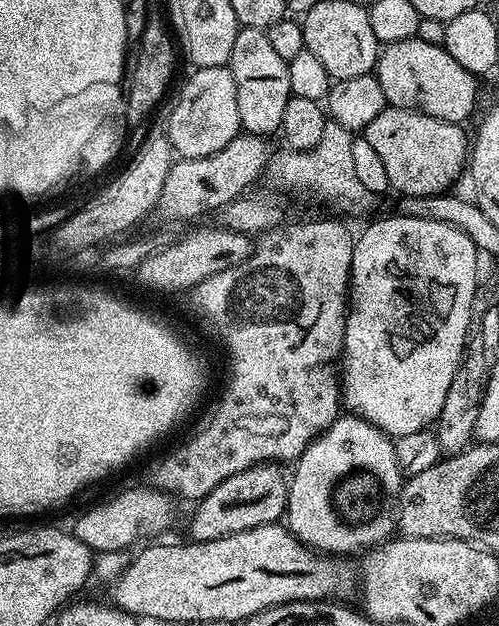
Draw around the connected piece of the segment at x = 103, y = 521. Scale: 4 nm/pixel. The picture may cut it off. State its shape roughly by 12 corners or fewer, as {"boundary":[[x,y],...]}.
{"boundary":[[126,489],[78,517],[92,551],[126,551],[174,525],[175,498]]}

